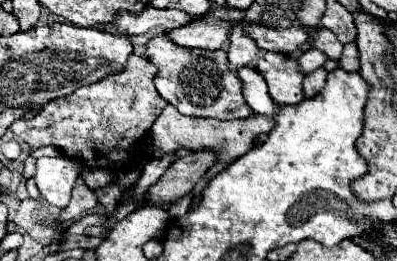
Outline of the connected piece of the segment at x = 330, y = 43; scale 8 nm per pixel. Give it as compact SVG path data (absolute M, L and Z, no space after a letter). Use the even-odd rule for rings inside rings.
M328 29L316 31L316 39L312 41L312 47L320 49L322 53L328 55L328 59L334 59L334 61L338 61L342 55L342 45L338 43L336 35L332 35L332 31L328 31Z

